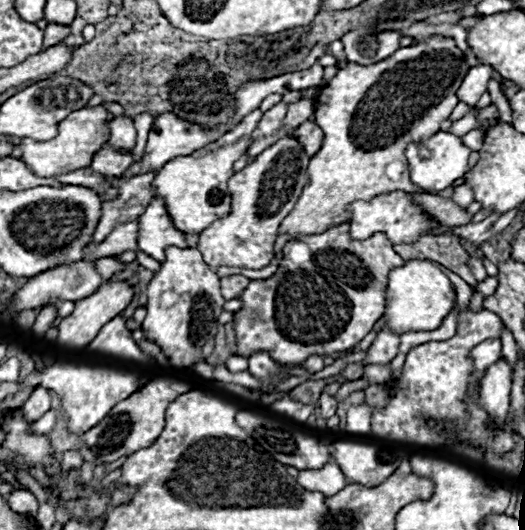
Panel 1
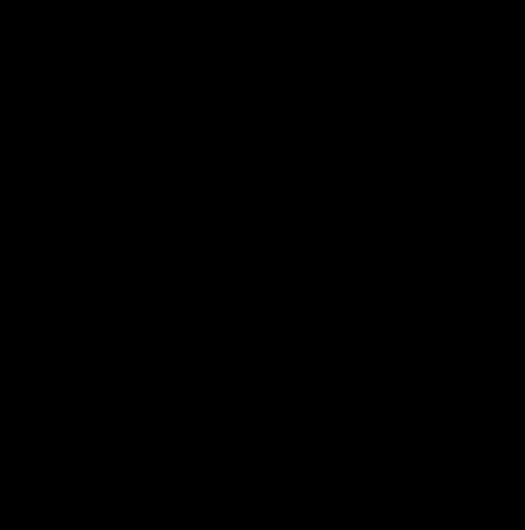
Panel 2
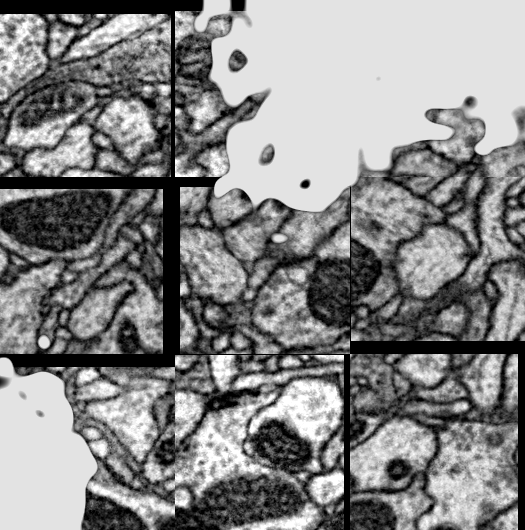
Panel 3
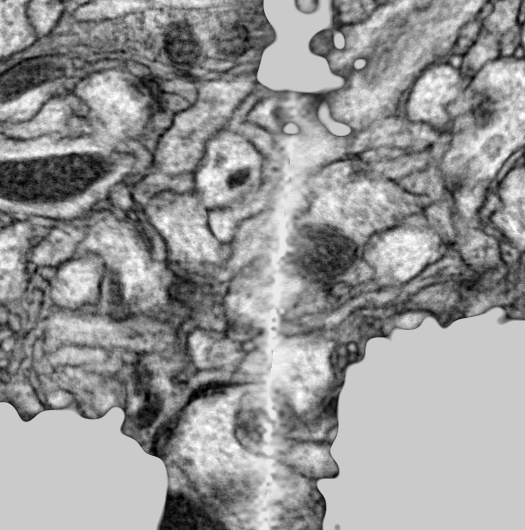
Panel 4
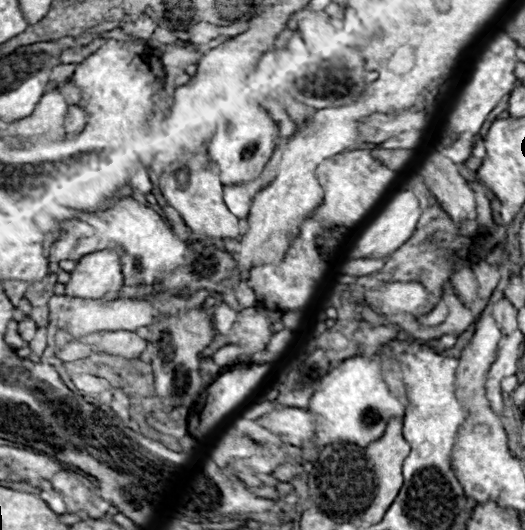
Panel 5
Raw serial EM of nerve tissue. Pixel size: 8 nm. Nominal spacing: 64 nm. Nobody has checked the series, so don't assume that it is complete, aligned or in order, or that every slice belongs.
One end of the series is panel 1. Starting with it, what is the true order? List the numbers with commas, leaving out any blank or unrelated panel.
1, 3, 4, 5

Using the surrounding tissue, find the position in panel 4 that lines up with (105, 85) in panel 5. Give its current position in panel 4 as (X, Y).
(105, 100)

